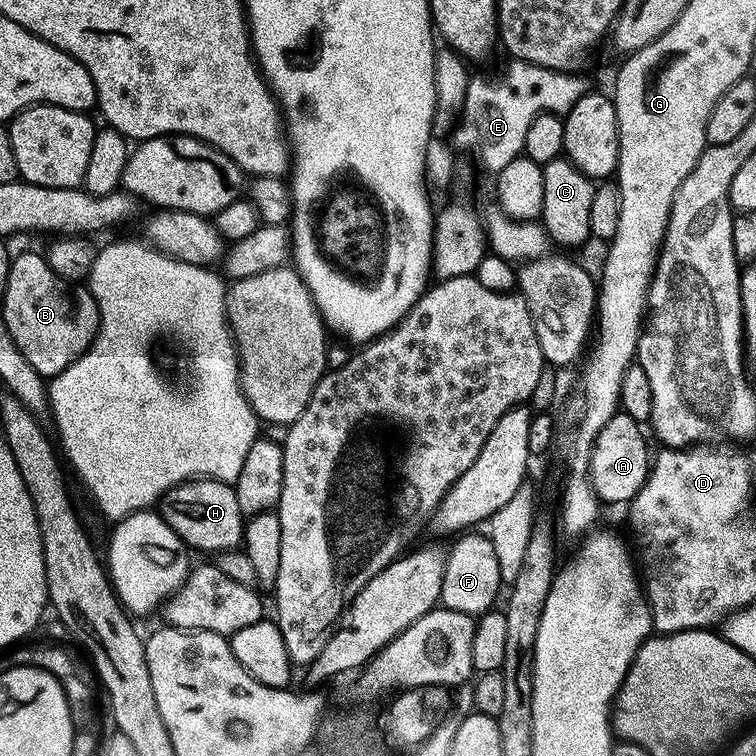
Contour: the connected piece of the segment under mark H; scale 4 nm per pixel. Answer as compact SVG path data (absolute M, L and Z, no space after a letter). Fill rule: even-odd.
M188 480L165 492L158 511L166 523L183 538L189 549L200 552L230 552L241 547L246 518L241 515L236 489L227 480Z

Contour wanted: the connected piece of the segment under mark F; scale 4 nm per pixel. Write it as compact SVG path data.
M468 530L457 535L451 541L452 549L447 549L444 557L444 573L442 574L442 590L440 604L443 607L461 612L473 618L479 618L493 607L492 604L502 592L502 581L499 574L498 561L487 535L480 536L476 530Z

